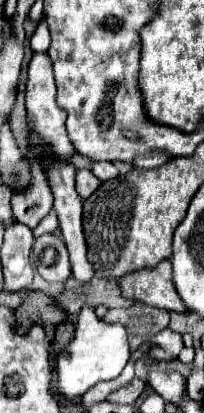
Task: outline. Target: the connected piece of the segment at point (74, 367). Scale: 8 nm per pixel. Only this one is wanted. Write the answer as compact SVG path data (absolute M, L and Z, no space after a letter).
M84 305L84 309L78 315L74 341L66 347L66 351L58 357L56 363L58 393L64 397L80 397L96 383L116 379L126 367L128 357L130 357L130 349L128 349L126 329L122 325L104 323L102 319L96 317L92 307Z

